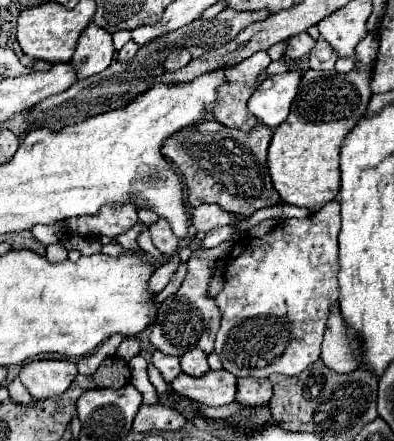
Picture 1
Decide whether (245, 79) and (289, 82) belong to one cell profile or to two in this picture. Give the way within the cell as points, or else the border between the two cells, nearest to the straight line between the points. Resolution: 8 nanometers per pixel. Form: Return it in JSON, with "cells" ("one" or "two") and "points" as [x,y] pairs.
{"cells":"two","points":[[260,123],[259,119],[254,114],[251,114],[251,111],[248,109],[248,103],[253,92],[257,89],[258,83],[264,76]]}

